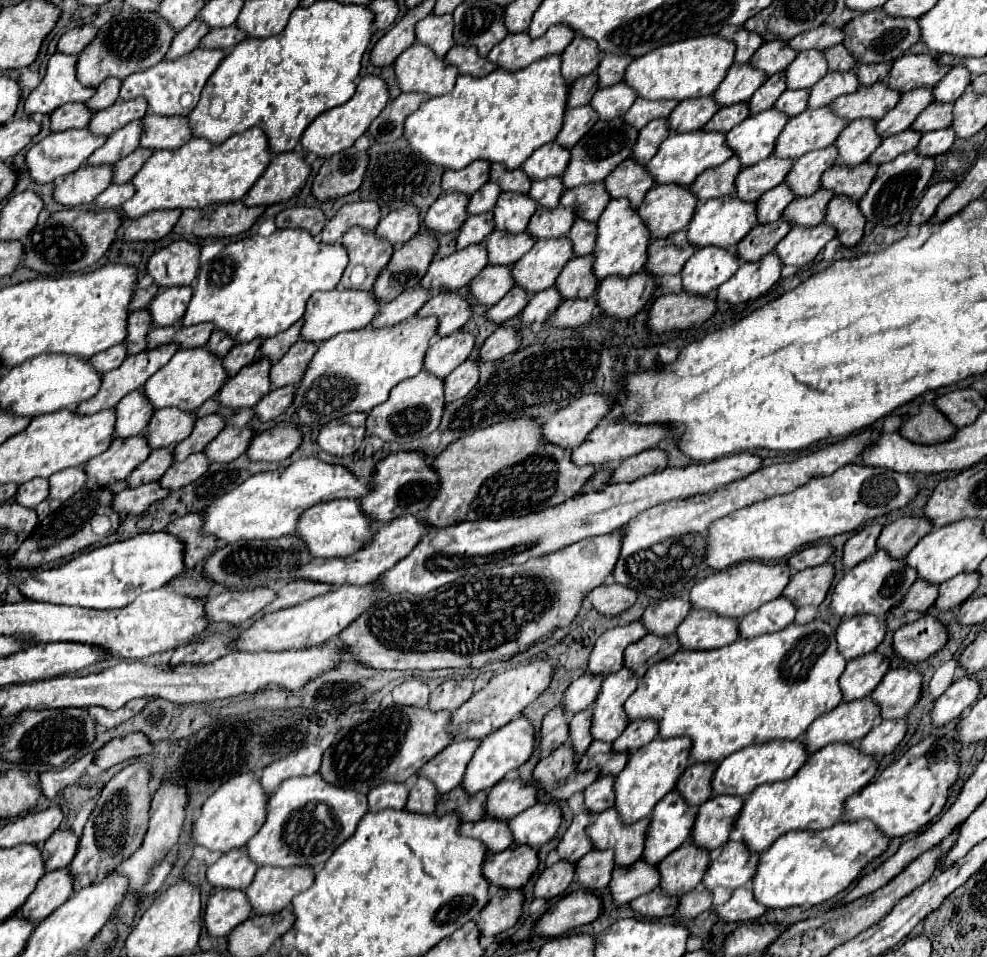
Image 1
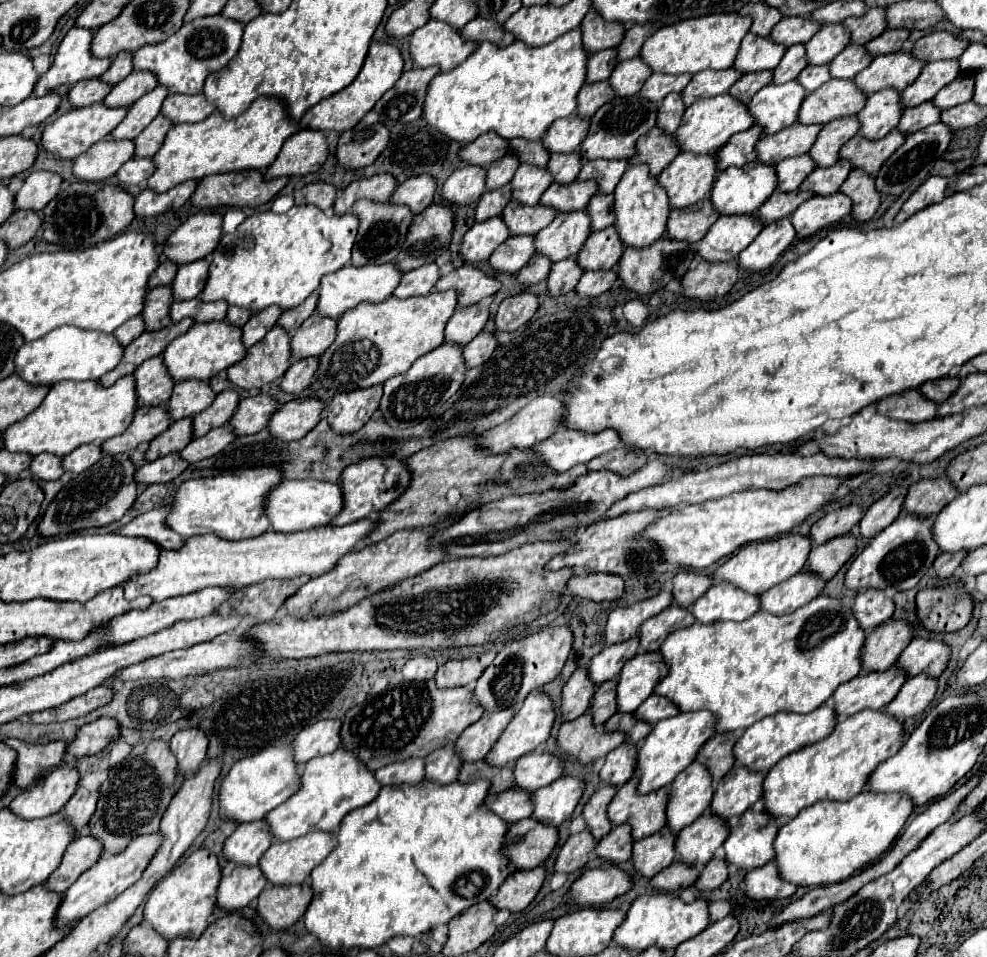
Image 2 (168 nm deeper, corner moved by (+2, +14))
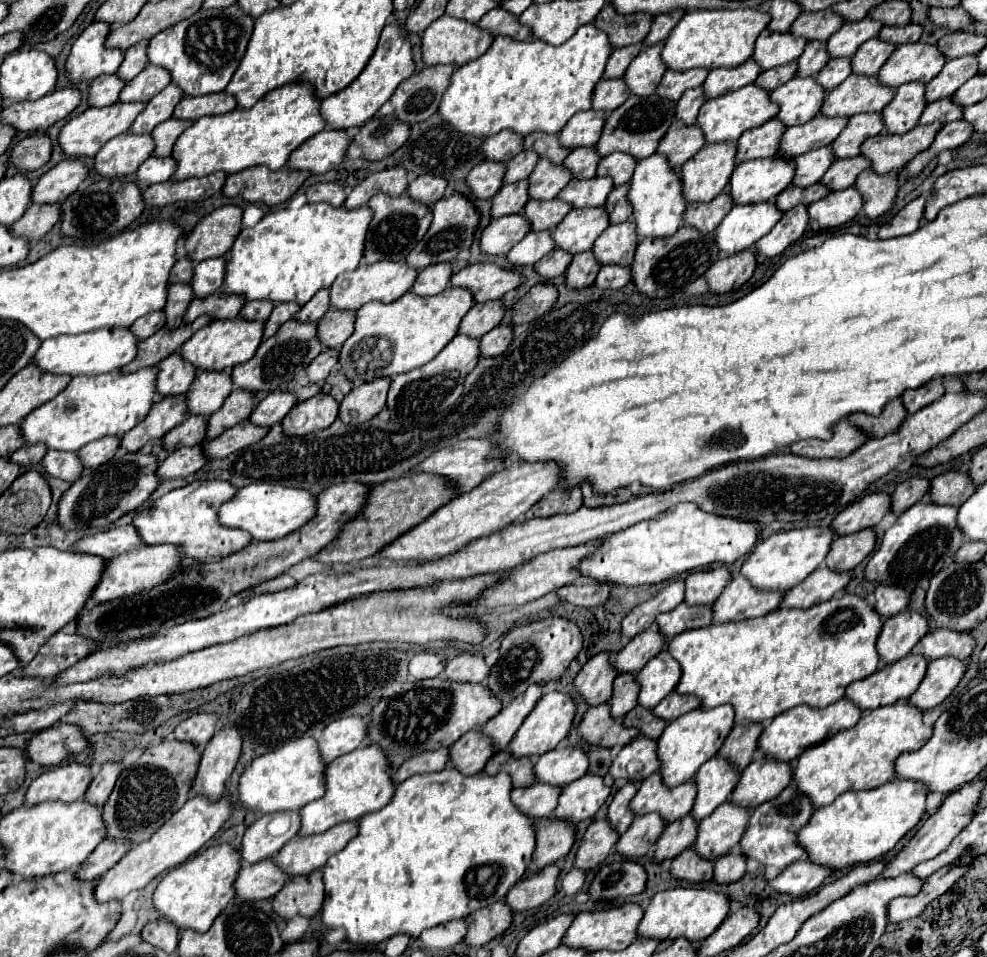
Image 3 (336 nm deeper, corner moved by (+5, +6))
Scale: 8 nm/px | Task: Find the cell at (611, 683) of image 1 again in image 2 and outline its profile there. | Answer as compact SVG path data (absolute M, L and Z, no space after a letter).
M639 652L629 658L619 672L617 682L617 712L633 712L645 698L651 696L655 682L663 674L659 652Z

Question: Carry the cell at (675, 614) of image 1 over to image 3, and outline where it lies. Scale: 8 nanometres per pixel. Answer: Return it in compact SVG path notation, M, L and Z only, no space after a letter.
M728 568L698 570L686 578L686 602L688 604L714 604L720 592L730 582Z

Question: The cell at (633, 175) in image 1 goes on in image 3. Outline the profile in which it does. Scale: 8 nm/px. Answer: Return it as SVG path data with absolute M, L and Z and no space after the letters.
M676 120L668 134L662 138L658 152L666 154L672 168L680 168L686 160L690 160L702 146L704 146L704 134L702 130L694 126L686 126L682 120Z

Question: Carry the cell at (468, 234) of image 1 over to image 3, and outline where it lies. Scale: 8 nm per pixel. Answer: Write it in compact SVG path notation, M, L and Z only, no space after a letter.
M520 180L514 184L504 184L492 202L492 218L500 218L506 214L518 214L528 202L528 180Z

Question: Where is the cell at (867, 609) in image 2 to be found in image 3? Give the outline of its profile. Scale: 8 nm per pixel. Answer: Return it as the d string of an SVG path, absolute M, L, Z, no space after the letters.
M880 584L874 592L876 596L876 612L882 616L882 618L890 618L902 610L906 610L908 602L910 602L910 594L900 586L892 586L892 584Z

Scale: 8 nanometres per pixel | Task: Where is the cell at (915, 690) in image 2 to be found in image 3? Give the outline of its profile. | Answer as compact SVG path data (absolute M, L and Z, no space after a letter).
M944 656L944 658L932 660L928 666L928 674L924 676L924 682L918 686L916 694L912 694L910 702L920 710L930 710L938 706L942 700L950 696L950 692L964 678L968 664L970 664L970 658L958 660L958 658Z

